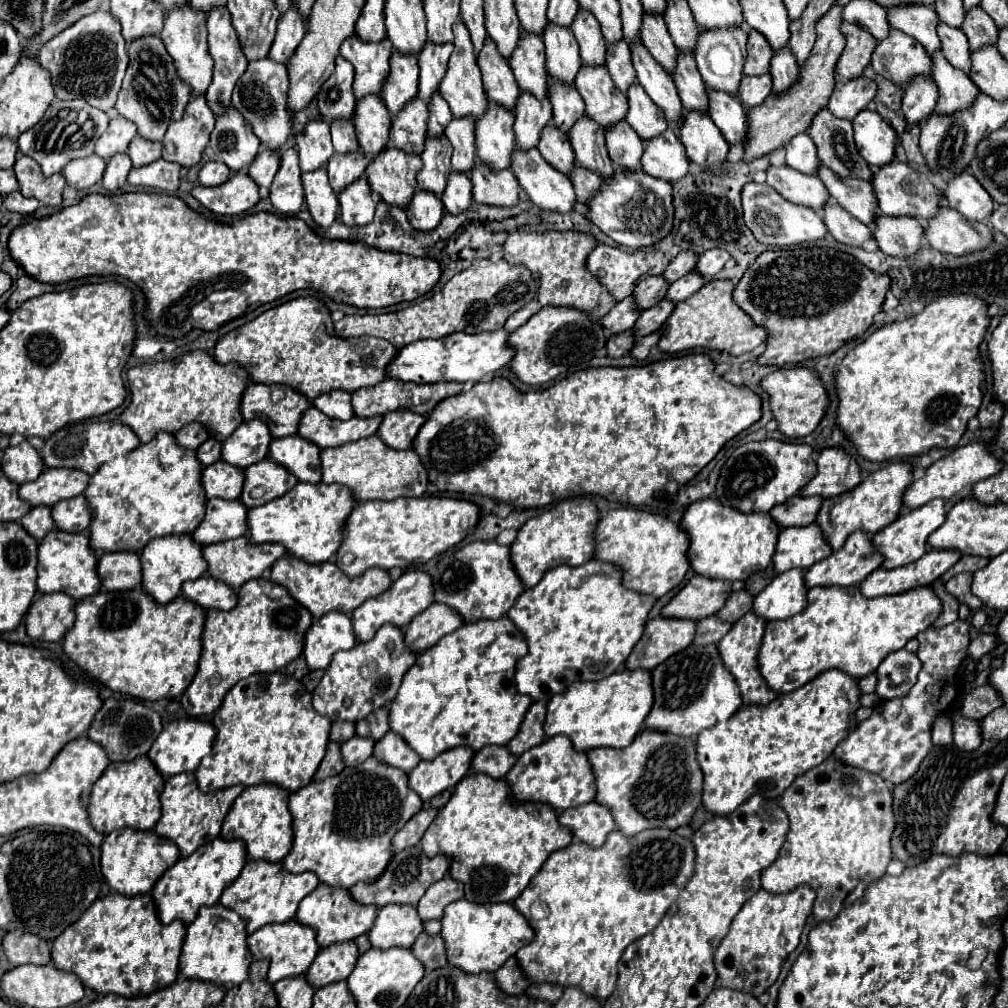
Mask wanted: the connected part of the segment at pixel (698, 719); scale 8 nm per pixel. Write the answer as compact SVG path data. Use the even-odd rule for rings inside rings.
M689 646L679 654L673 654L651 672L653 706L643 726L655 732L669 732L677 736L697 736L701 730L727 720L741 706L737 684L729 678L721 658L717 658L717 646Z

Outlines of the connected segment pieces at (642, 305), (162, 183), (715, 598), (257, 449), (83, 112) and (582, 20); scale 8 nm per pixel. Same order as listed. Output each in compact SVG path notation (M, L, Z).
M649 276L643 278L635 288L633 288L633 300L639 306L639 310L647 310L655 306L659 300L665 298L669 284L663 280L663 276Z
M161 158L143 168L131 168L129 184L147 186L163 192L175 192L179 188L179 170L181 166Z
M693 576L661 610L663 618L681 620L703 620L713 616L731 592L731 582L711 580L703 576Z
M261 420L243 422L225 442L221 448L221 460L247 468L255 462L261 462L267 456L267 448L271 442L269 428Z
M81 98L65 102L53 100L41 122L31 130L27 130L25 134L21 134L17 144L25 156L31 156L41 166L45 176L51 176L61 172L71 160L91 156L97 138L107 130L107 126L109 126L109 116L103 110L89 106Z
M579 10L571 32L575 34L581 48L583 66L605 66L607 44L605 38L601 38L601 28L597 26L597 20L591 14L585 14L585 10Z

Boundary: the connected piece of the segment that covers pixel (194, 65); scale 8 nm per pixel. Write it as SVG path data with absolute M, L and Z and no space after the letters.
M189 4L185 6L185 10L177 10L177 14L167 14L165 18L165 26L161 32L161 40L165 42L165 48L169 52L169 56L175 62L177 68L177 76L191 86L191 94L199 96L207 90L209 82L211 82L211 68L213 68L213 60L209 58L207 52L207 26L205 26L205 14L189 14Z

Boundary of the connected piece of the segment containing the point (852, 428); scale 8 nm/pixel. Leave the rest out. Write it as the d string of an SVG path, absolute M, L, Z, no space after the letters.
M957 294L927 304L917 316L877 328L869 338L847 352L835 370L835 390L839 400L837 426L861 458L869 462L907 460L911 456L927 454L931 448L945 450L945 446L957 446L967 422L981 406L981 382L985 376L977 356L987 326L989 318L985 302L969 294Z

